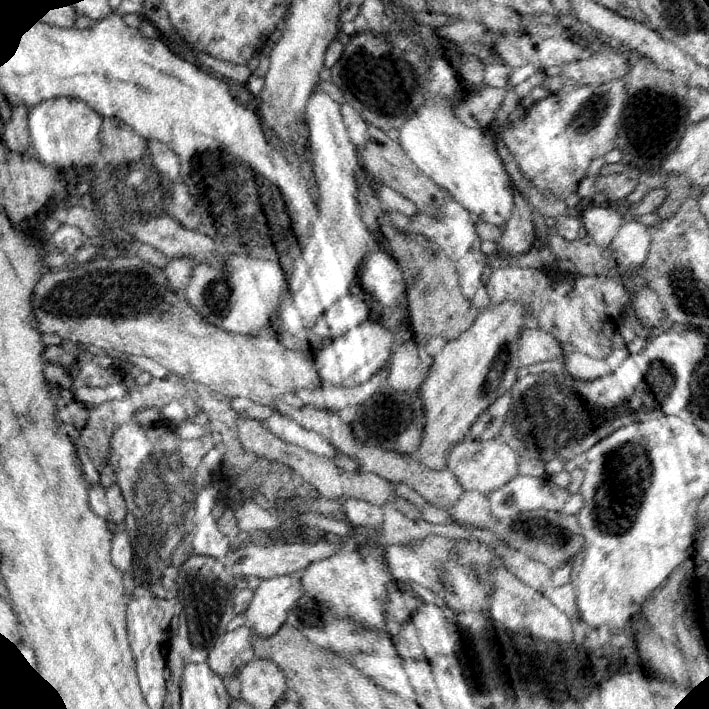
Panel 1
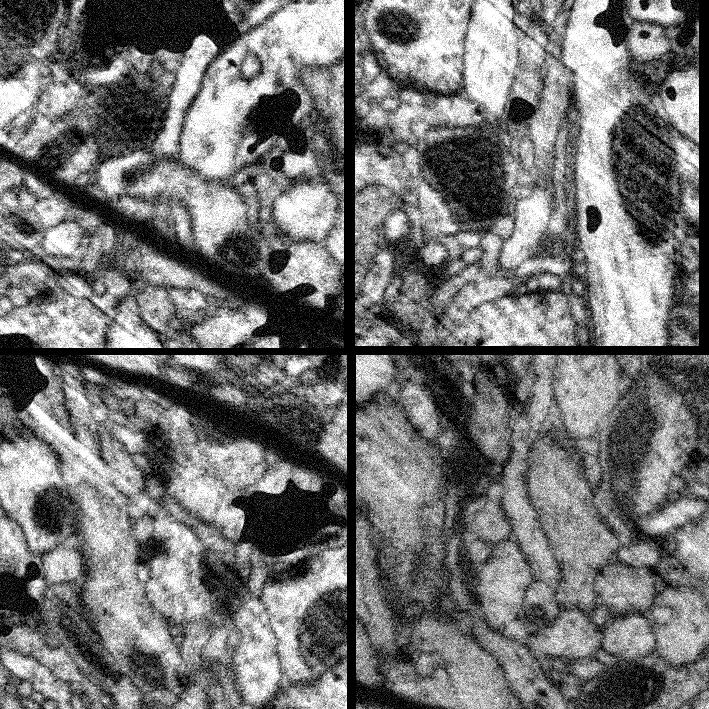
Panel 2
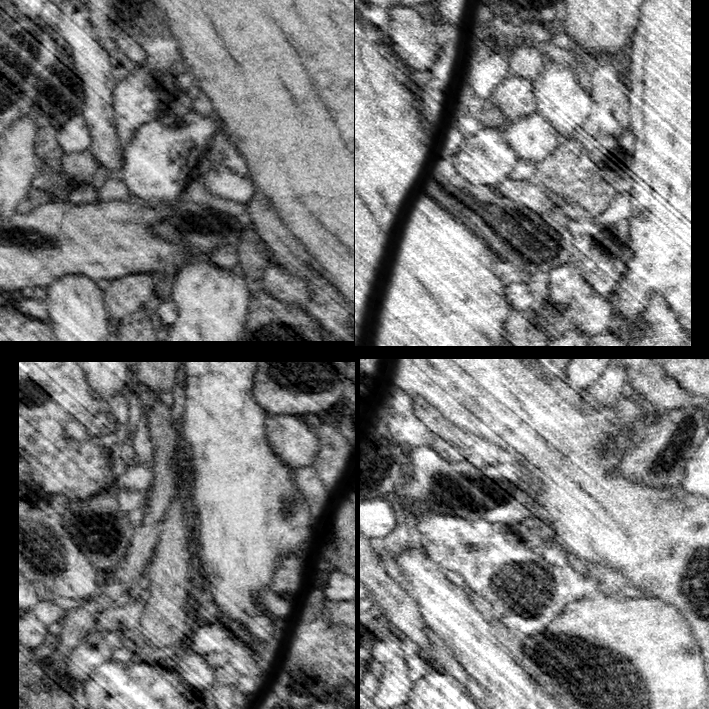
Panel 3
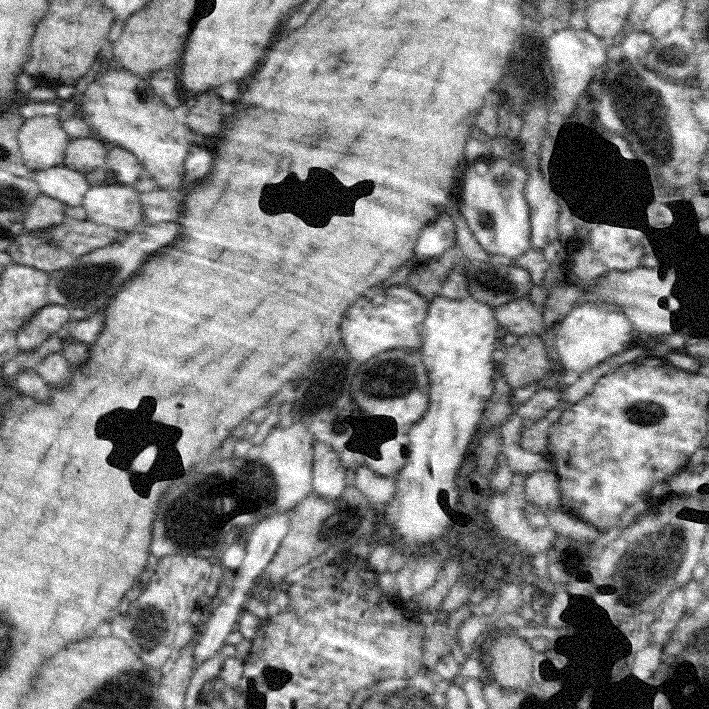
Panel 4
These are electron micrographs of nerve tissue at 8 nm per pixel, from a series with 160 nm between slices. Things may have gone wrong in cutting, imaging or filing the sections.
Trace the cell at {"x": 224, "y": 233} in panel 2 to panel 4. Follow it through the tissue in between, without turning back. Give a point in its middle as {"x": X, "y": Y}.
{"x": 434, "y": 239}

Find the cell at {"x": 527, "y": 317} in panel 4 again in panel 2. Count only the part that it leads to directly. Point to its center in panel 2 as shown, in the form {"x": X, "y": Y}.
{"x": 158, "y": 305}

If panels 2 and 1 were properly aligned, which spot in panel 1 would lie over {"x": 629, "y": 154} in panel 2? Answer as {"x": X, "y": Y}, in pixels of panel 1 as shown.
{"x": 272, "y": 219}

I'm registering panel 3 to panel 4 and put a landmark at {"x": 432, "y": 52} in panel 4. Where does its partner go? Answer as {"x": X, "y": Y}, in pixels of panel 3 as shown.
{"x": 217, "y": 10}

